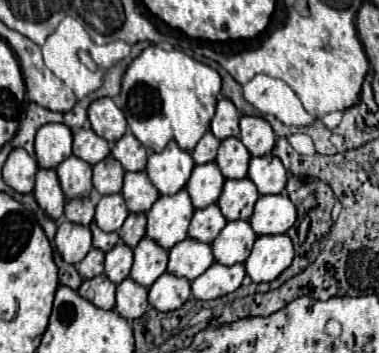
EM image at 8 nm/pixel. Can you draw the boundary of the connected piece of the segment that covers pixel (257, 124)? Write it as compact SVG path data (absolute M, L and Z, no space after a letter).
M241 117L241 143L253 157L269 155L275 145L271 125L261 117Z

